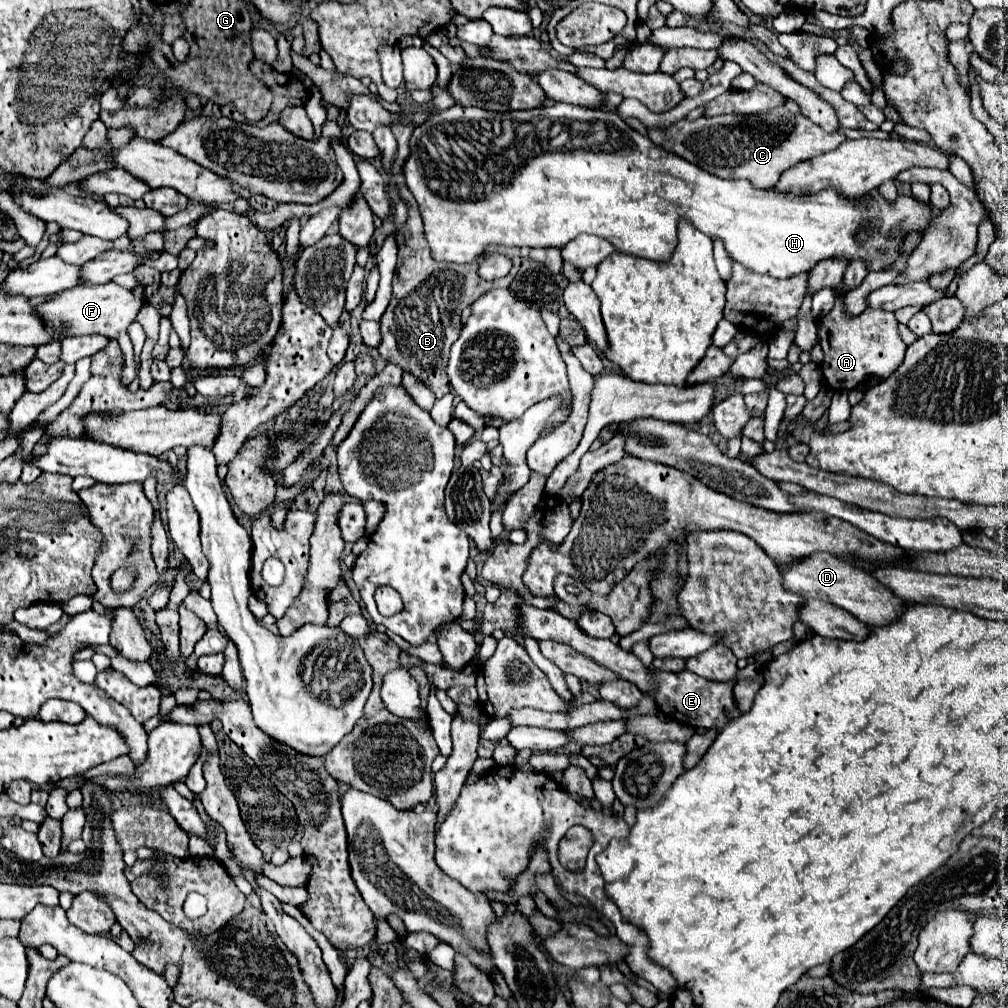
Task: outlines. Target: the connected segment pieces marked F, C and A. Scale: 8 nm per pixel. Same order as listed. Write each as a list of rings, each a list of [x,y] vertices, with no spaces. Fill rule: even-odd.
[[[110,281],[104,285],[96,285],[96,287],[74,287],[68,291],[60,291],[56,295],[52,295],[52,299],[40,303],[36,307],[36,313],[40,315],[40,319],[46,327],[54,327],[54,331],[58,331],[64,337],[104,335],[104,337],[118,339],[118,343],[122,345],[124,357],[126,357],[126,363],[122,367],[122,383],[124,383],[124,387],[128,387],[138,373],[138,363],[136,363],[132,343],[130,343],[126,329],[136,319],[140,307],[142,307],[142,299],[134,297],[132,291]]]
[[[786,107],[762,113],[760,117],[720,115],[700,117],[696,121],[682,119],[666,133],[666,137],[674,141],[670,151],[702,167],[704,171],[722,179],[748,179],[754,187],[760,189],[772,187],[778,181],[780,173],[796,165],[798,161],[832,151],[842,141],[846,141],[842,129],[826,133],[822,127],[816,127],[816,123],[812,123],[808,117],[794,115]]]
[[[836,285],[834,307],[826,317],[818,319],[818,343],[824,351],[820,371],[824,381],[832,385],[832,389],[854,389],[868,375],[878,375],[886,379],[894,373],[906,353],[906,343],[900,337],[894,311],[866,309],[860,315],[852,315],[846,311],[846,305],[842,301],[846,293],[848,291],[844,285]]]

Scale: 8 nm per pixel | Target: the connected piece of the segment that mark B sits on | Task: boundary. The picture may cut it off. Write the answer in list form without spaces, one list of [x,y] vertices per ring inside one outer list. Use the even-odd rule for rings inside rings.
[[[396,125],[396,127],[392,127],[392,131],[398,139],[398,155],[394,161],[394,173],[396,173],[396,183],[398,183],[400,195],[408,205],[408,221],[402,229],[396,231],[398,267],[394,273],[390,305],[380,319],[382,343],[378,345],[378,355],[388,363],[398,365],[402,371],[416,375],[436,395],[436,399],[442,399],[446,393],[450,393],[450,383],[448,383],[448,375],[446,375],[448,351],[464,327],[460,321],[460,313],[464,307],[462,301],[476,301],[482,293],[496,289],[496,287],[506,289],[514,281],[514,277],[520,269],[520,253],[518,253],[518,249],[510,249],[510,247],[502,249],[502,253],[506,253],[506,257],[512,261],[512,269],[506,277],[496,279],[496,281],[486,281],[478,275],[478,267],[480,267],[478,261],[468,263],[468,265],[434,261],[430,255],[426,235],[424,235],[424,225],[422,225],[422,217],[418,211],[418,203],[412,197],[412,193],[408,191],[404,177],[402,177],[402,163],[406,161],[406,157],[410,153],[408,139],[410,139],[414,127],[412,125]]]

